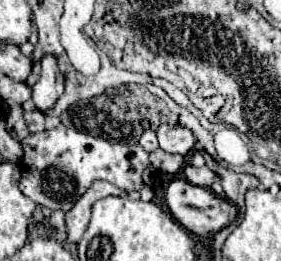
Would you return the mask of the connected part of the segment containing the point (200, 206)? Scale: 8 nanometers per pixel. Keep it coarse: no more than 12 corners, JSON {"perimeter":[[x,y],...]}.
{"perimeter":[[182,178],[166,190],[170,214],[192,234],[216,234],[232,202]]}

